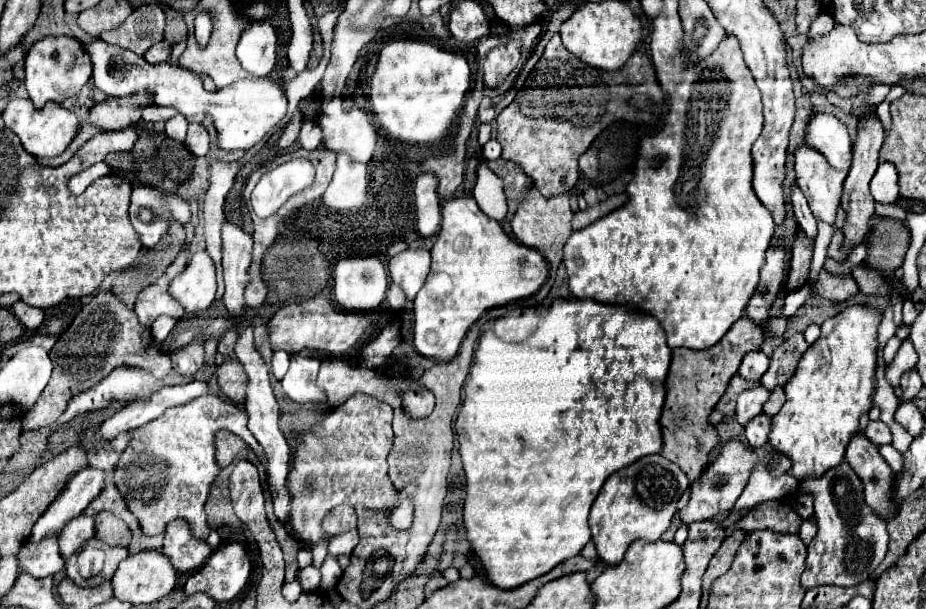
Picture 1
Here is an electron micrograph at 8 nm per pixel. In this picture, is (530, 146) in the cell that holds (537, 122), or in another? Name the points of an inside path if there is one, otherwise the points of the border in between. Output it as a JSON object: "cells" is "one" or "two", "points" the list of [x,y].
{"cells":"one","points":[[535,134]]}

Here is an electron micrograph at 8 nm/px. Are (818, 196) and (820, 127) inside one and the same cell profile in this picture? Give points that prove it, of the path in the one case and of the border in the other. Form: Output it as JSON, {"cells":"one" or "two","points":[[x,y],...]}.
{"cells":"two","points":[[803,142],[813,148],[813,150],[823,154],[835,170],[848,173]]}

